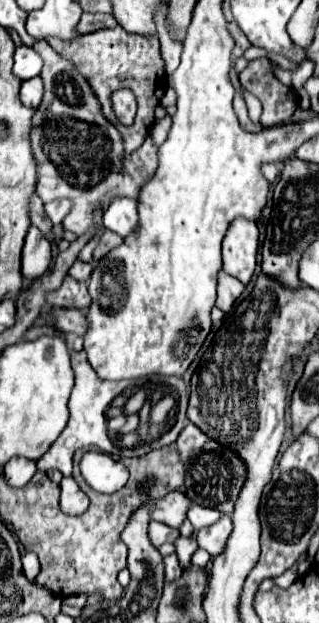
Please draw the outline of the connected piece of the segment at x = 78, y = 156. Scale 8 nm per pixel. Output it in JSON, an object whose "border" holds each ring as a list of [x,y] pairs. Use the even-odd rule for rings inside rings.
{"border":[[[35,43],[35,51],[45,59],[41,79],[45,83],[45,97],[39,105],[39,113],[45,117],[49,135],[31,135],[31,147],[35,159],[39,159],[39,183],[37,195],[43,201],[67,197],[73,201],[73,209],[63,221],[67,231],[75,235],[103,235],[105,227],[95,223],[95,211],[107,211],[113,199],[129,197],[139,199],[141,187],[155,175],[157,147],[147,135],[143,145],[133,153],[125,153],[121,133],[101,113],[101,103],[87,83],[87,79],[75,69],[75,65],[61,57],[49,43]]]}

